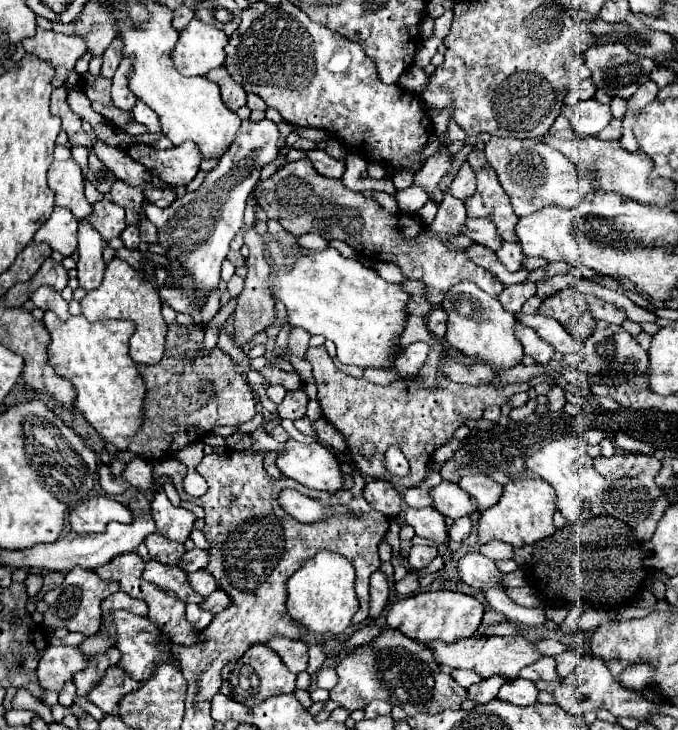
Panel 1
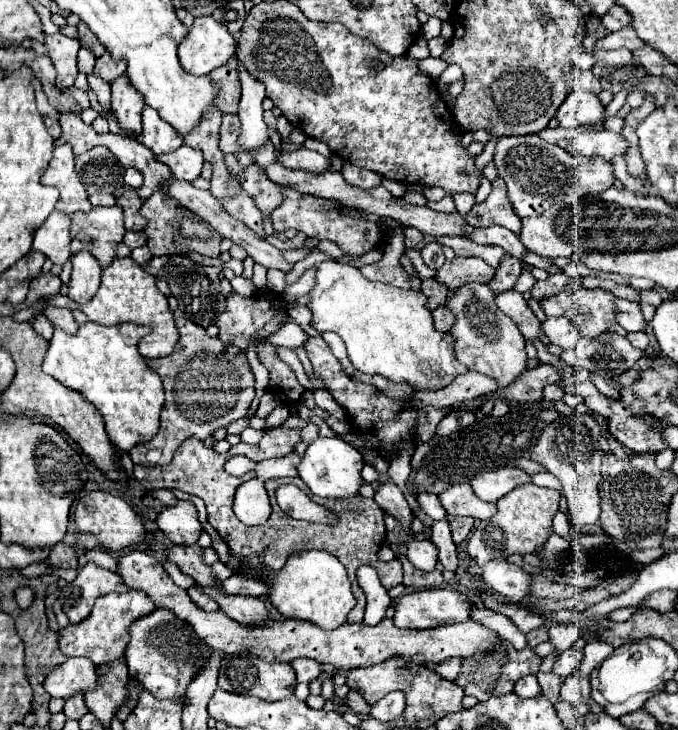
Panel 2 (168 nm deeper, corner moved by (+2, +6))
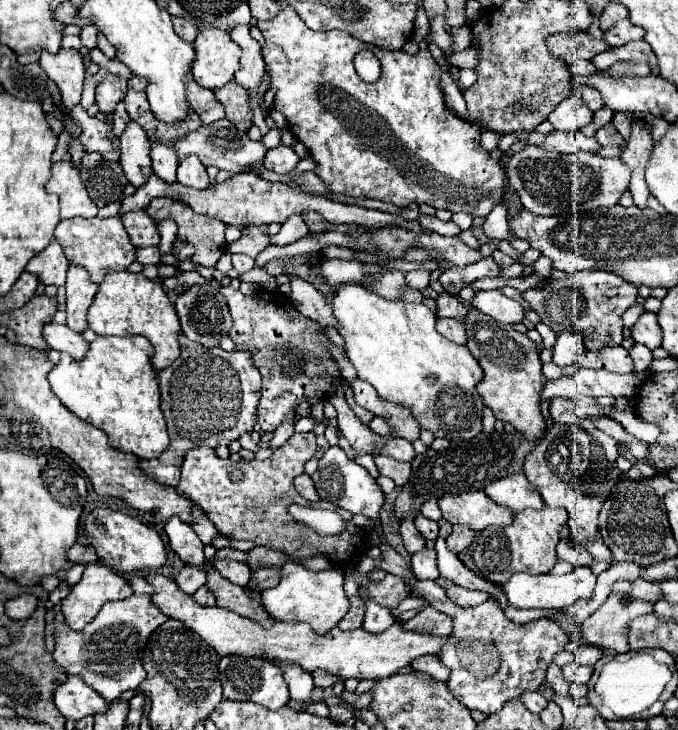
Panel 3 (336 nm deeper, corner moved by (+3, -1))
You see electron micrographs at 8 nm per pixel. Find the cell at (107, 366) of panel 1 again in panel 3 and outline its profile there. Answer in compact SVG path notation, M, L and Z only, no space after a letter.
M135 335L135 337L97 337L83 361L73 361L69 355L61 355L59 365L49 373L49 385L51 391L57 395L57 399L73 411L81 421L91 423L93 427L107 433L109 443L113 449L133 453L139 459L155 459L169 447L169 435L165 427L165 419L161 413L161 393L157 385L157 373L151 365L153 357L153 345L149 339Z

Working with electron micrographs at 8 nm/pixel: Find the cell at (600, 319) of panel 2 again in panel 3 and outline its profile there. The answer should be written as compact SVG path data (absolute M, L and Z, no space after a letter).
M553 269L547 283L539 289L529 289L523 293L531 309L541 317L541 321L551 327L557 335L561 331L587 331L587 349L601 351L605 347L619 345L623 339L621 315L635 305L637 287L613 275L611 271L581 271L563 273Z

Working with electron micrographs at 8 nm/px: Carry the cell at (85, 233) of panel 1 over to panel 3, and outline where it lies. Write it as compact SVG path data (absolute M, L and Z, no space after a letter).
M69 267L67 271L67 327L75 333L87 329L87 311L93 303L97 287L83 267Z

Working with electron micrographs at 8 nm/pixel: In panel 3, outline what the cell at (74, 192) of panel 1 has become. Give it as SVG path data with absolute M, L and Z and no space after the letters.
M67 161L53 163L53 177L47 183L47 191L59 195L61 199L61 219L69 217L97 217L97 205L91 201L79 169Z

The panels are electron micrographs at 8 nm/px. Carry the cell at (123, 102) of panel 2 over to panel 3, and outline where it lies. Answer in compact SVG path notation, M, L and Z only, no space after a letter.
M131 121L121 137L121 167L127 181L133 187L141 187L147 183L147 175L153 173L149 167L149 139L147 133Z

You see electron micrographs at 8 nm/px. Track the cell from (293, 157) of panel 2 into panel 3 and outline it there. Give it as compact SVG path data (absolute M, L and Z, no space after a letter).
M283 143L275 149L269 149L265 155L265 169L275 173L287 173L295 169L297 163L299 163L299 157L295 155L295 151Z

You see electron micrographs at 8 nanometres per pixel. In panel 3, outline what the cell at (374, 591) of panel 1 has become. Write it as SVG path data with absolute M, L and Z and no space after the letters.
M367 601L367 611L365 611L365 621L363 621L363 629L369 633L377 633L377 631L385 631L393 625L393 615L389 609L377 605L375 601Z

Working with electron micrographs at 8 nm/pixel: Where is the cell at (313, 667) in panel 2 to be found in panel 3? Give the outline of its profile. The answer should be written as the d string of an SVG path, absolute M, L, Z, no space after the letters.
M317 669L317 671L313 671L313 681L315 681L315 687L327 689L327 687L333 687L337 681L343 681L343 679L337 679L335 675L331 675L323 669Z

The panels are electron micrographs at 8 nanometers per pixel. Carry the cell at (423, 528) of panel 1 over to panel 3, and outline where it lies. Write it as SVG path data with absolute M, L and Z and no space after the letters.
M437 539L435 543L435 551L437 551L437 567L441 571L441 577L453 581L455 585L463 587L463 589L471 589L471 591L483 591L487 595L491 595L497 605L501 609L505 609L509 603L505 599L505 595L501 595L501 585L493 585L491 581L487 581L485 577L469 571L455 553L451 553L445 545L445 539Z

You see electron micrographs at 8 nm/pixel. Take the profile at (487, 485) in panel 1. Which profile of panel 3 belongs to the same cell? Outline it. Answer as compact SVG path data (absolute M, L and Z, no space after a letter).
M513 473L507 477L501 477L499 481L485 487L485 493L495 501L501 503L513 511L521 509L541 509L545 501L541 499L541 493L527 481L523 473Z

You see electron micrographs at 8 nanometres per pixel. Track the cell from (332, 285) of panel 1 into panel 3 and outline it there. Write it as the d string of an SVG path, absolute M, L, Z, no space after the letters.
M357 283L343 285L331 297L331 307L335 319L339 321L339 331L345 339L349 361L357 369L359 379L373 385L381 399L407 407L411 415L419 421L419 427L431 431L435 437L465 441L481 433L485 405L477 393L477 383L483 379L483 369L465 345L455 345L437 333L435 313L431 313L423 303L387 301Z

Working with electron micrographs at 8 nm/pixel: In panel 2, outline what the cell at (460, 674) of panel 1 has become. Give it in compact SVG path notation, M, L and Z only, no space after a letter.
M446 660L436 666L436 672L440 676L444 676L446 680L454 680L460 674L460 664L462 664L462 660Z

